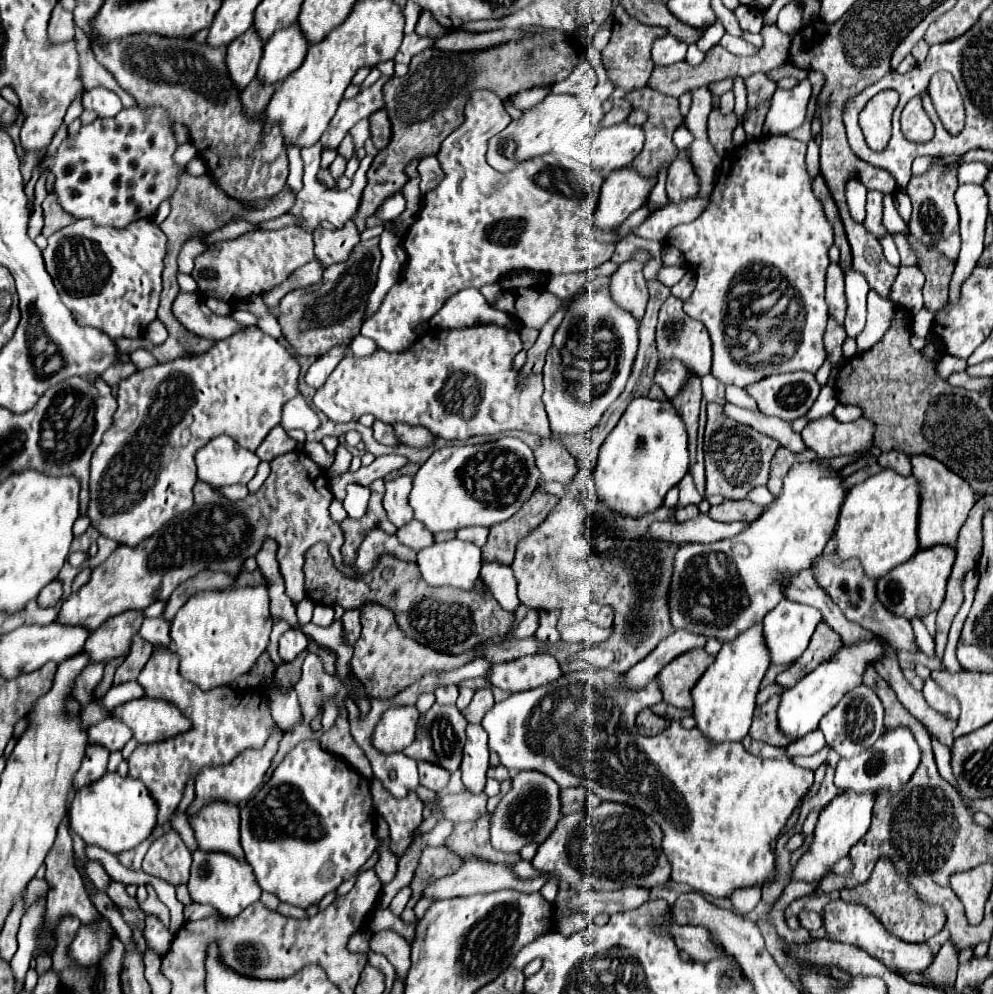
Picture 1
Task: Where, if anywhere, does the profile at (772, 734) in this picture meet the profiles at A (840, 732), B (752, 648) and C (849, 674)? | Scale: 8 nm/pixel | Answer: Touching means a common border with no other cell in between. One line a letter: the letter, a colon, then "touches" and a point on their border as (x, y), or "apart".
A: apart
B: touches (751, 718)
C: touches (777, 722)

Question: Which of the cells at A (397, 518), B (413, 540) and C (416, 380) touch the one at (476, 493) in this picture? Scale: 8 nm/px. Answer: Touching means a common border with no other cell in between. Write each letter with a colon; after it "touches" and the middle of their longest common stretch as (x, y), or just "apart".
A: touches (408, 497)
B: touches (424, 526)
C: touches (536, 464)

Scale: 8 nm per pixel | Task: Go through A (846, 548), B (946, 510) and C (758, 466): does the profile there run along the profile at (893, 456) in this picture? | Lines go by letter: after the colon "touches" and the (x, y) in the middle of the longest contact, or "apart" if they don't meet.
A: touches (897, 472)
B: touches (910, 464)
C: apart

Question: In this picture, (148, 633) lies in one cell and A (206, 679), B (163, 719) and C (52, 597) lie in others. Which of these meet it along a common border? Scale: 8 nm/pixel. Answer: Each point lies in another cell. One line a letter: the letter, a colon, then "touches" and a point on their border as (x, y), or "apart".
A: touches (169, 633)
B: apart
C: apart

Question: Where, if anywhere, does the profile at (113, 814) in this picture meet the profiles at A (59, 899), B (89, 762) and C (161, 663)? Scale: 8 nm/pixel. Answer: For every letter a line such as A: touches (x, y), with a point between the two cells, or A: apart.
A: touches (68, 826)
B: touches (91, 782)
C: touches (150, 795)

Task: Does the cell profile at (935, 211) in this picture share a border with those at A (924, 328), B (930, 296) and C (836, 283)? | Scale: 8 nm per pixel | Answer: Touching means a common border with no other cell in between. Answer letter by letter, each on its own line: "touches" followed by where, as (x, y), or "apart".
A: apart
B: touches (931, 247)
C: apart

